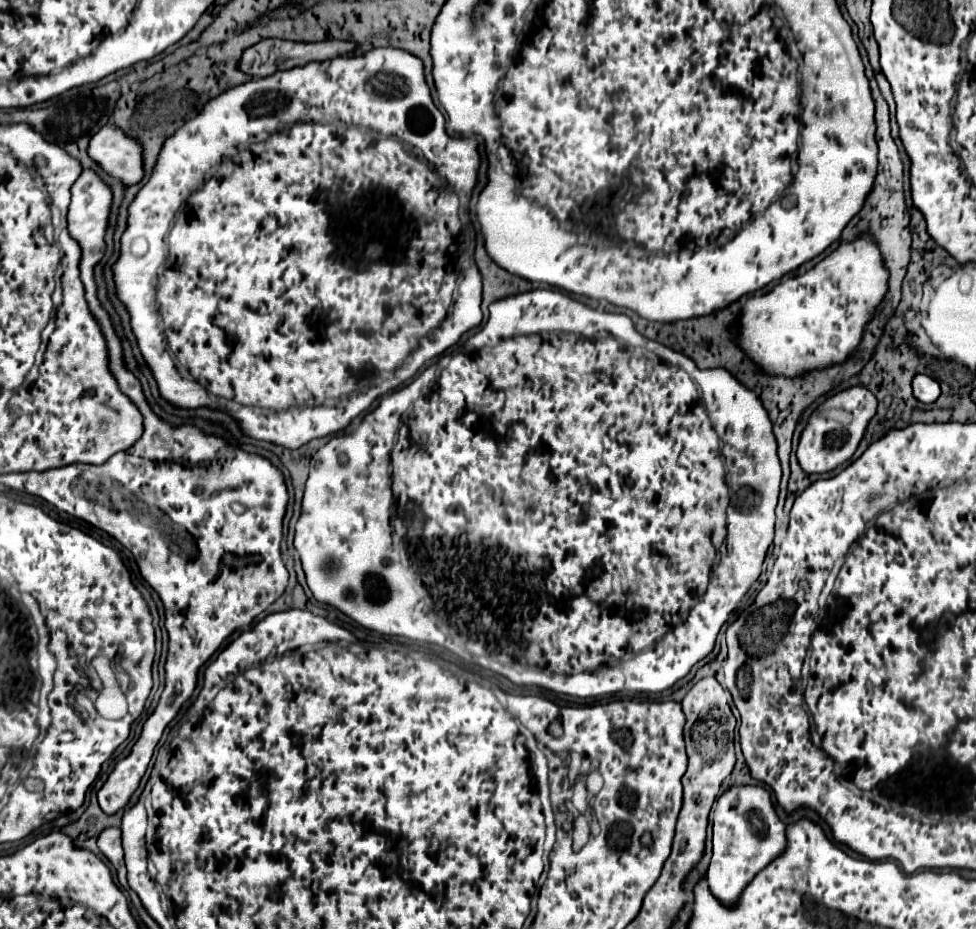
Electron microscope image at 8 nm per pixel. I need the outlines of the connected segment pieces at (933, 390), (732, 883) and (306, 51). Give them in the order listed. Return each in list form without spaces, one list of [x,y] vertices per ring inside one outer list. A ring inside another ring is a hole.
[[[917,374],[911,382],[911,388],[913,388],[913,396],[919,400],[919,402],[925,402],[925,404],[931,404],[939,398],[939,384],[925,376],[925,374]]]
[[[731,786],[713,806],[713,858],[707,870],[715,898],[731,906],[753,876],[785,848],[785,824],[779,820],[771,796],[763,786]]]
[[[269,38],[269,40],[263,40],[263,42],[247,48],[243,52],[239,68],[245,74],[251,74],[251,76],[259,78],[259,76],[269,76],[269,74],[273,74],[277,70],[287,70],[287,68],[303,66],[303,64],[313,62],[313,60],[329,60],[329,58],[345,56],[345,54],[353,52],[357,46],[359,46],[357,42],[343,42],[343,40],[327,40],[327,42],[315,42],[315,44],[301,44],[301,42],[289,42],[289,40]]]

